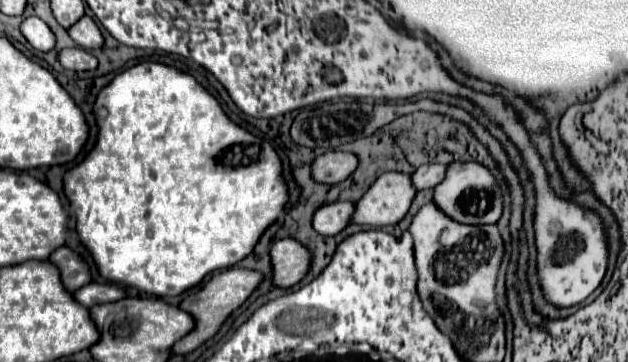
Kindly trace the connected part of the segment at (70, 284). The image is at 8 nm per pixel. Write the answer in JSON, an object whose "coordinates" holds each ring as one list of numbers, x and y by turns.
{"coordinates":[[56,248,48,260,58,268,62,284,68,292,74,292,78,290,78,286,90,282,90,270,86,262,82,262,82,258,76,256,70,248]]}

